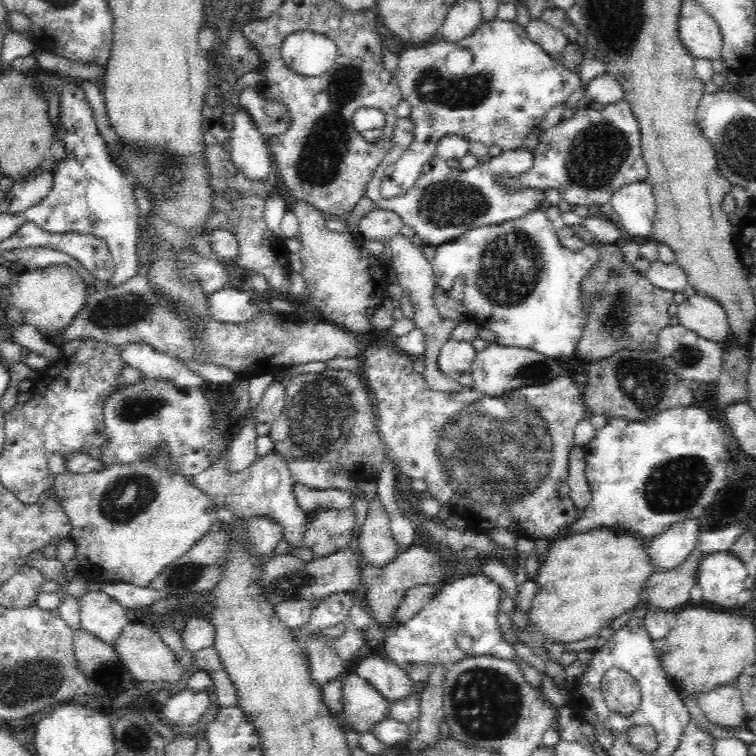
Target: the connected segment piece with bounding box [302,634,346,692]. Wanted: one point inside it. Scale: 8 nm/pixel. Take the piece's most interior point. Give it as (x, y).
(325, 667)

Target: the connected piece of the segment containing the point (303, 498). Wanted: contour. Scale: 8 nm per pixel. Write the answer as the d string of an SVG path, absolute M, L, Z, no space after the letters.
M296 484L294 496L298 500L298 506L304 512L314 512L318 508L336 508L336 510L350 510L354 512L354 492L350 490L310 490L306 486Z

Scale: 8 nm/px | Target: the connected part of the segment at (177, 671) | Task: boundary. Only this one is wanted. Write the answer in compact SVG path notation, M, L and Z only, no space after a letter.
M128 622L124 630L120 630L120 634L114 638L112 648L118 654L120 662L126 666L126 670L140 682L176 682L184 674L184 670L174 662L174 654L166 646L164 638L156 632L156 628L146 622Z

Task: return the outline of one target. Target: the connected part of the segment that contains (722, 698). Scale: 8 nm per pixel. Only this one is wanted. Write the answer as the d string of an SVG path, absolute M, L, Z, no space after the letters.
M724 684L708 692L698 692L696 700L710 724L718 724L728 730L738 730L742 722L748 720L736 684Z

